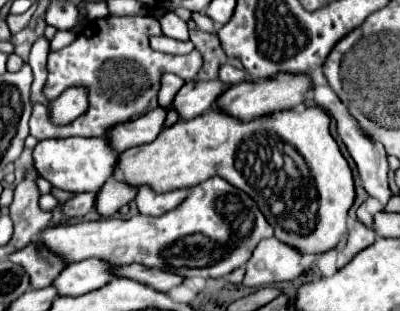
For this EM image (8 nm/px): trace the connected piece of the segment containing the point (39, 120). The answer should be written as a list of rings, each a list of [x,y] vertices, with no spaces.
[[[107,16],[101,20],[91,20],[69,46],[51,52],[47,62],[49,76],[42,90],[43,95],[52,100],[67,86],[85,84],[91,88],[91,106],[87,114],[79,116],[71,124],[55,126],[49,122],[47,106],[36,103],[29,120],[31,136],[35,136],[37,140],[69,136],[103,136],[109,126],[117,122],[135,120],[148,112],[152,98],[157,98],[161,74],[173,72],[179,78],[185,78],[185,82],[195,80],[203,64],[201,52],[193,50],[185,56],[153,52],[149,46],[149,36],[153,36],[155,30],[159,30],[159,22],[151,16]]]

